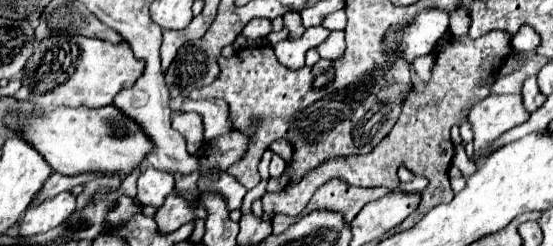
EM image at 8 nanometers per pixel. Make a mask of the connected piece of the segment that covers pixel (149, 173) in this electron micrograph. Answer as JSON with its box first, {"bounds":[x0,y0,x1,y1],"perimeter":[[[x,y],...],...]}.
{"bounds":[138,168,174,208],"perimeter":[[[146,168],[138,178],[138,200],[142,204],[160,208],[168,194],[174,192],[174,176],[164,174],[160,170]]]}

